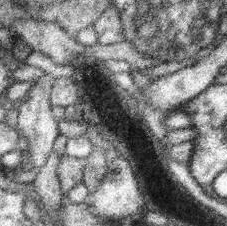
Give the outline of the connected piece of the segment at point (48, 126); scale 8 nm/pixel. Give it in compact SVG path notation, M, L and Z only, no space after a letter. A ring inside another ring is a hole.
M44 73L42 77L34 81L34 85L30 87L26 97L22 99L22 104L18 107L19 117L16 126L21 132L21 137L29 142L29 147L25 152L33 165L32 170L36 173L48 161L48 157L54 149L54 143L60 135L60 129L58 129L59 111L51 103L52 88L56 80L57 78L50 73Z

